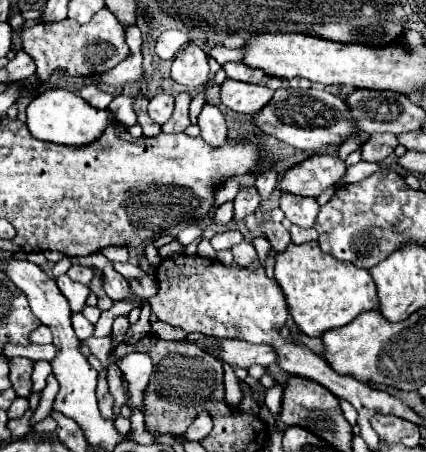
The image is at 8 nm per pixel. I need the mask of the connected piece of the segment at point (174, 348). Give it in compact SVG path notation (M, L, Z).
M146 335L138 343L128 345L120 343L114 349L113 357L116 362L132 353L132 351L144 351L152 357L154 367L160 367L160 393L154 387L148 387L144 391L144 419L146 419L146 431L152 435L184 435L188 425L198 417L200 411L208 411L210 415L230 413L230 407L222 401L224 399L224 371L216 357L210 357L202 347L192 343L180 343L180 341L162 341L156 335Z

